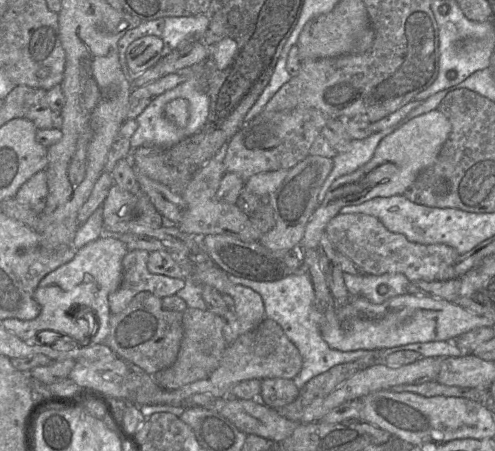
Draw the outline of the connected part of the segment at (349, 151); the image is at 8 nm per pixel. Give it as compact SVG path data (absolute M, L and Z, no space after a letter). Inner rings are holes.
M397 124L373 133L365 139L352 140L342 152L334 157L332 171L326 178L318 195L319 204L325 198L332 183L336 179L356 171L370 161L379 143L393 133L396 127Z

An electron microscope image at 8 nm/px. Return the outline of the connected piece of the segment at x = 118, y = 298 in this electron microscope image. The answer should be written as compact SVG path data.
M128 251L122 260L123 274L119 287L109 295L111 314L123 311L141 292L150 292L159 298L176 295L186 281L149 272L147 263L150 252Z

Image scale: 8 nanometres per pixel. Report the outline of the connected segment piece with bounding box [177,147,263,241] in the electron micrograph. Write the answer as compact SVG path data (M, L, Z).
M226 147L195 172L191 181L181 193L186 202L186 210L177 226L182 232L194 237L222 234L237 237L244 241L260 241L263 234L256 229L250 217L237 204L229 204L217 199L217 191L223 176L226 174L225 155Z

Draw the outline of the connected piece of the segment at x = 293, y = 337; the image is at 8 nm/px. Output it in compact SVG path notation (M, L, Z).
M306 269L297 271L278 281L258 282L238 277L231 277L231 279L234 283L248 287L260 294L264 303L266 317L273 319L279 324L287 337L298 348L302 356L303 365L298 376L292 380L300 390L314 377L329 371L337 365L353 362L362 357L375 357L376 362L384 363L385 357L400 351L415 351L420 353L423 358L461 357L471 354L471 352L460 350L454 342L447 341L414 343L375 351L358 350L342 352L335 350L330 348L322 337L319 327L319 311L316 309L314 286Z

